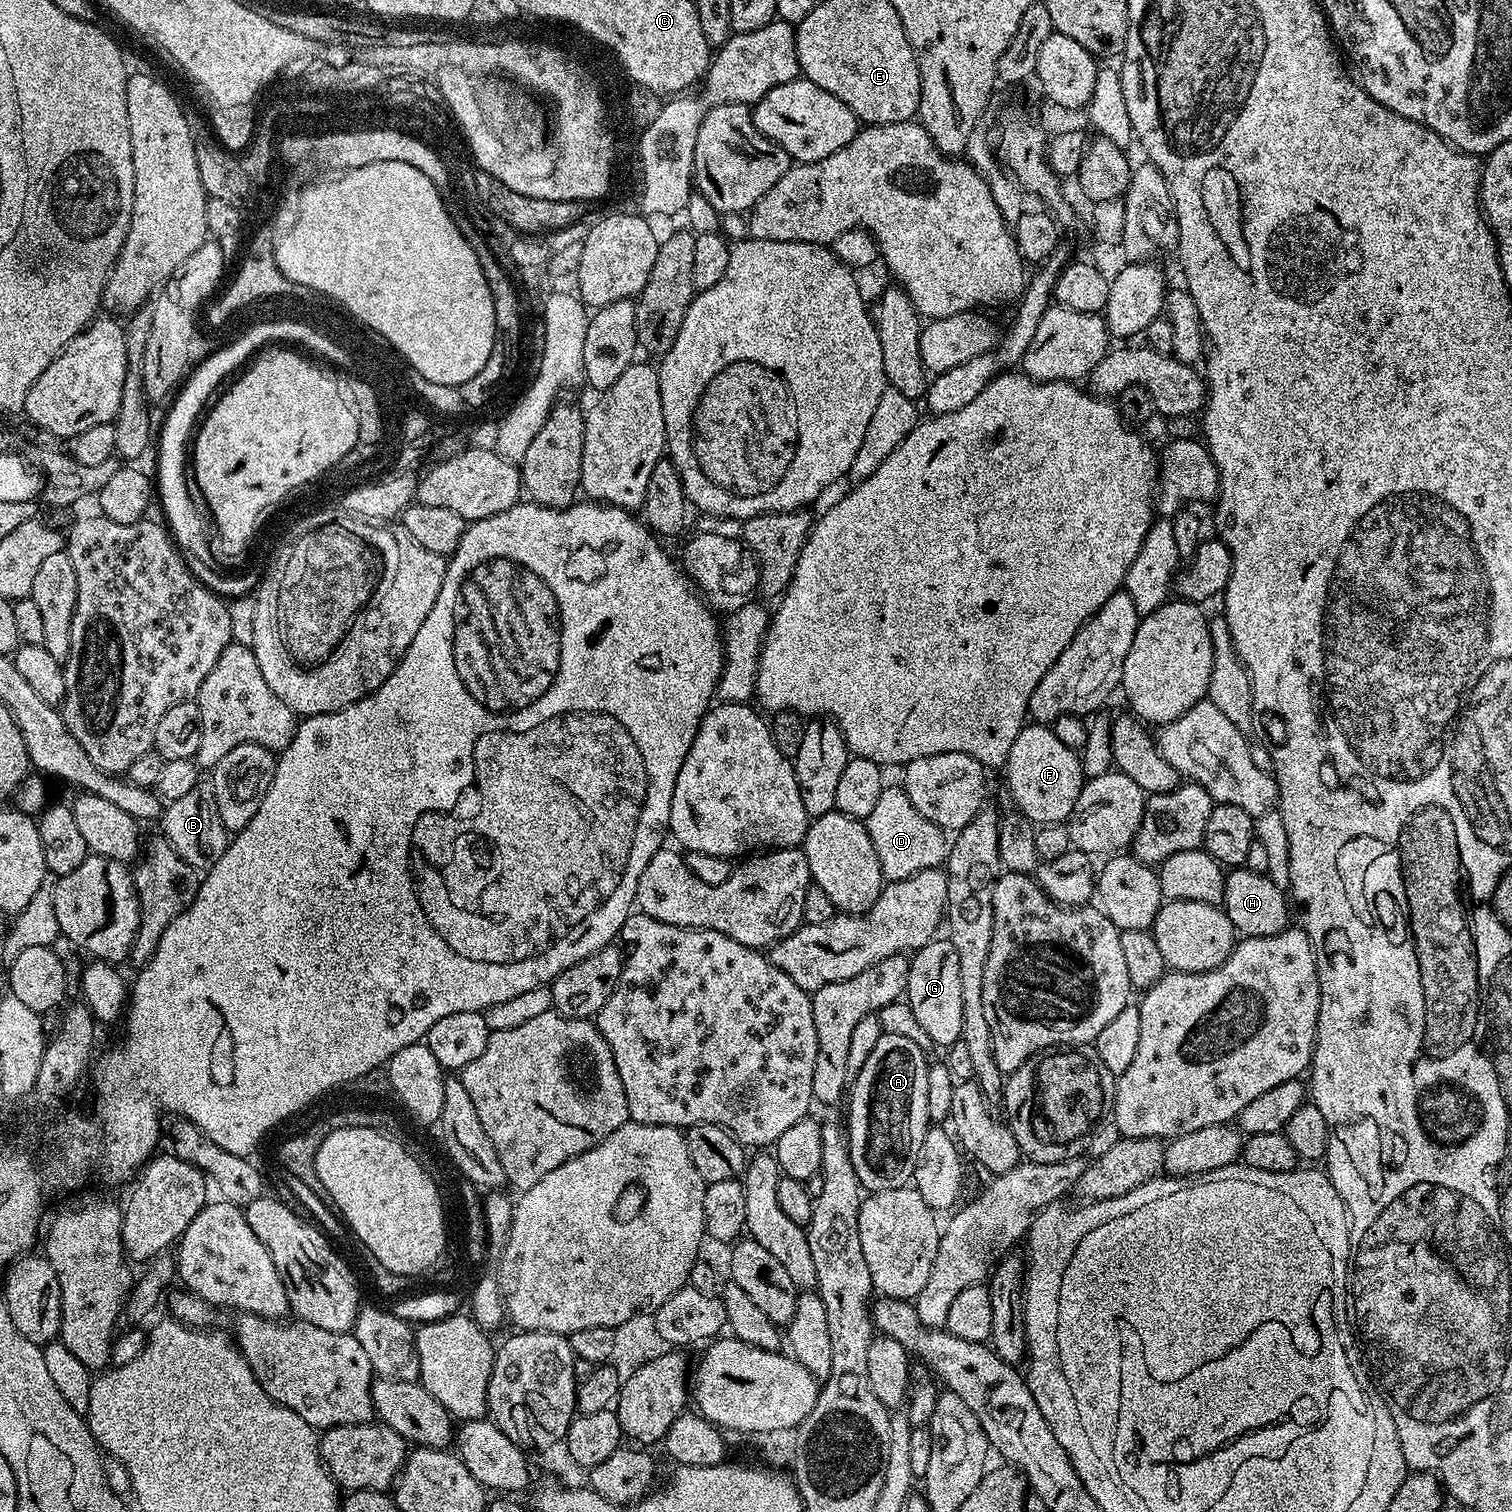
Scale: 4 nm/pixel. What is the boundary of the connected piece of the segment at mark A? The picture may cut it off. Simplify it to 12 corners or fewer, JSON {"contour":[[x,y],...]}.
{"contour":[[885,1032],[846,1096],[861,1189],[912,1180],[929,1057]]}

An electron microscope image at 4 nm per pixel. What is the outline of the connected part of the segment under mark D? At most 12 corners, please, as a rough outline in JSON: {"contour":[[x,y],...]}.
{"contour":[[885,786],[866,827],[885,881],[945,863],[945,829]]}

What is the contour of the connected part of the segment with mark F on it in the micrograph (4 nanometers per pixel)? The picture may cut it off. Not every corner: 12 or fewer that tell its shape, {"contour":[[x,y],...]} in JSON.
{"contour":[[1028,722],[1006,749],[1015,811],[1064,824],[1086,779],[1077,749]]}

